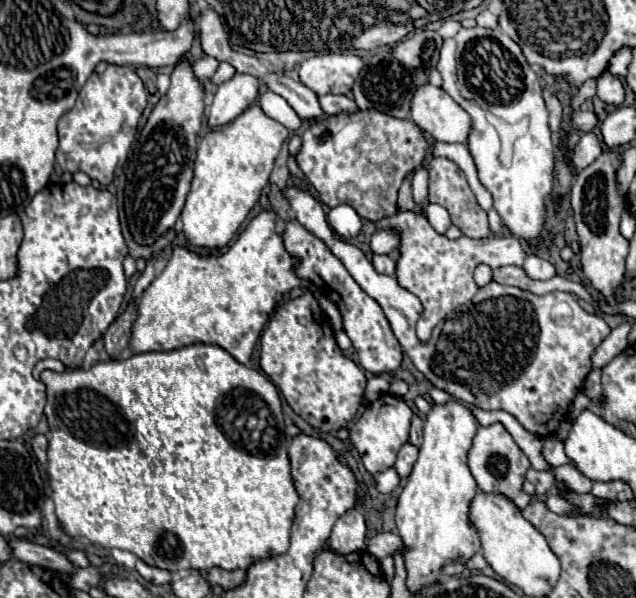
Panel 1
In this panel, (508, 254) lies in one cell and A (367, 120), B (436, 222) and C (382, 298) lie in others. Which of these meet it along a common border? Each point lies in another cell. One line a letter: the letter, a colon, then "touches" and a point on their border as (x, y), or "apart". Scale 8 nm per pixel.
A: touches (386, 217)
B: touches (432, 226)
C: touches (423, 309)

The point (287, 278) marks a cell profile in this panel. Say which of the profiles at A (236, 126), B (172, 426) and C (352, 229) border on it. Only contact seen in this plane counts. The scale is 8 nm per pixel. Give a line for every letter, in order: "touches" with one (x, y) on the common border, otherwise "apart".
A: touches (243, 226)
B: touches (195, 344)
C: apart

